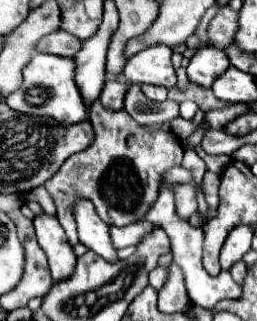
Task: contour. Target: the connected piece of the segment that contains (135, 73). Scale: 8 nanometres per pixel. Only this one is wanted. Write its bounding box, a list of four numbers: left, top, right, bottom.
[123,45,177,87]

